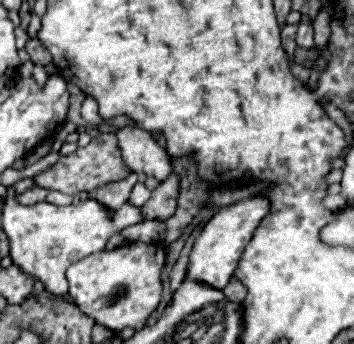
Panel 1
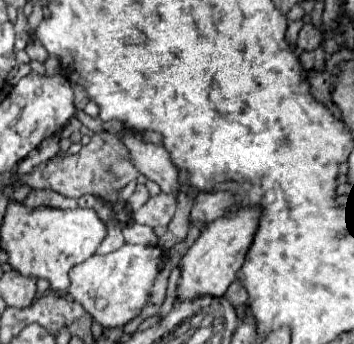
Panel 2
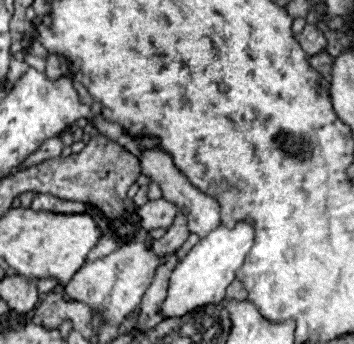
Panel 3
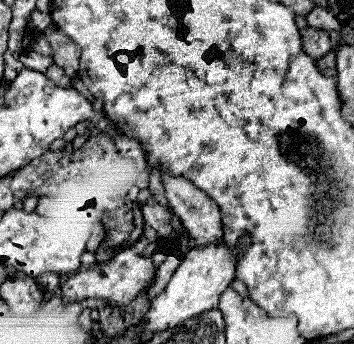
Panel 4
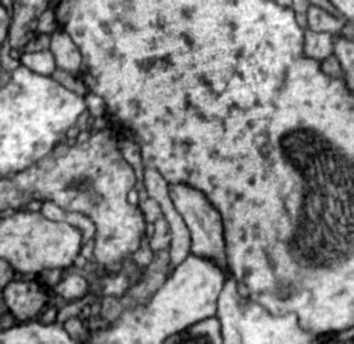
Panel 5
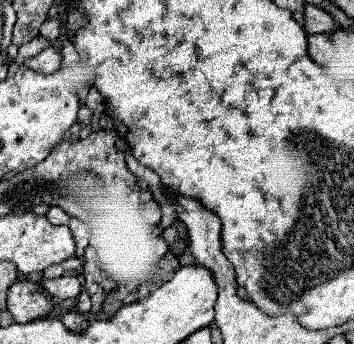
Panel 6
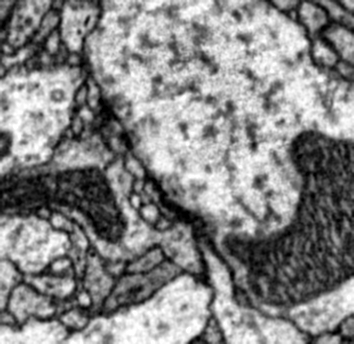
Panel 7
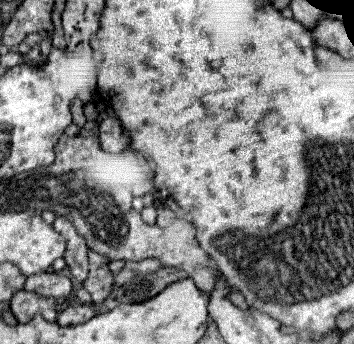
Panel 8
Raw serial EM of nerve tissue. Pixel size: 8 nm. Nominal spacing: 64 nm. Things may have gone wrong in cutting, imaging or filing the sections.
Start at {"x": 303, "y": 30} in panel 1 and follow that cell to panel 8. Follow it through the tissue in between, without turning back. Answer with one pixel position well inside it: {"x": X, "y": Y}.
{"x": 327, "y": 58}

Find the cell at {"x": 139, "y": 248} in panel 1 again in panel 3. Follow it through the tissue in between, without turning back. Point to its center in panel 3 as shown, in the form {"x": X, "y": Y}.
{"x": 114, "y": 286}

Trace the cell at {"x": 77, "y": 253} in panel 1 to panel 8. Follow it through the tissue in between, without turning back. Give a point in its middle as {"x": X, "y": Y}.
{"x": 26, "y": 239}

